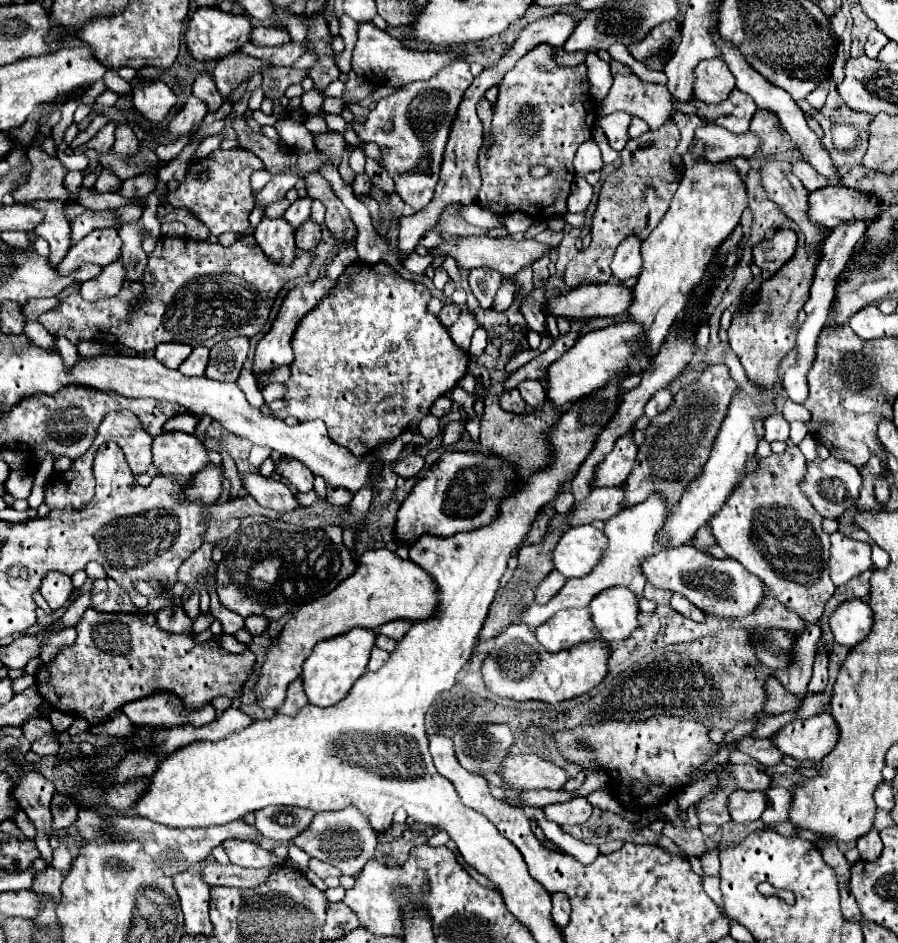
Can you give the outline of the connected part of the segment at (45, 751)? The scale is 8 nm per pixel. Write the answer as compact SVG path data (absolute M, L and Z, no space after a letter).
M44 736L44 738L36 740L36 742L32 742L32 752L40 754L40 756L56 756L58 750L60 750L60 744L56 742L56 738Z

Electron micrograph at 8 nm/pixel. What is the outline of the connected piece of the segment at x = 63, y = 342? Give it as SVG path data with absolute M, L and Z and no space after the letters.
M54 338L54 346L60 350L60 354L64 354L64 362L68 362L68 366L72 366L72 362L76 362L78 350L68 338Z

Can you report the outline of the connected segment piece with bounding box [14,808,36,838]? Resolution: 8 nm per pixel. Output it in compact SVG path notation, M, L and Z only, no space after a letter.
M18 808L16 814L14 814L14 822L20 826L20 830L22 830L28 838L32 838L32 836L36 834L36 826L34 826L34 822L32 822L20 808Z

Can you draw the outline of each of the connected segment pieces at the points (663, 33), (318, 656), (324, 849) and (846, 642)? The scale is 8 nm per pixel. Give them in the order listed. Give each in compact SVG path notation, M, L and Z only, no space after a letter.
M672 20L656 26L656 30L652 30L642 42L628 46L628 52L638 62L658 58L666 64L668 58L672 56L672 50L676 50L678 44L680 44L680 22Z
M356 628L356 630L350 630L348 634L316 644L316 650L312 650L312 654L304 660L304 666L302 666L302 686L310 704L326 708L340 702L350 692L354 682L366 670L370 650L374 646L374 636L376 636L374 630Z
M352 808L332 812L332 814L316 814L314 820L310 822L310 826L302 834L298 834L296 838L290 840L290 844L302 848L308 856L328 862L328 864L336 866L342 874L348 874L348 876L358 874L364 868L364 864L374 856L376 842L378 842L378 836L376 836L374 828L370 826L368 818L364 818L364 814L360 814L358 810L352 810Z
M860 598L842 602L830 616L830 630L834 634L834 640L842 646L850 648L856 646L862 638L868 636L870 628L872 628L872 610Z

